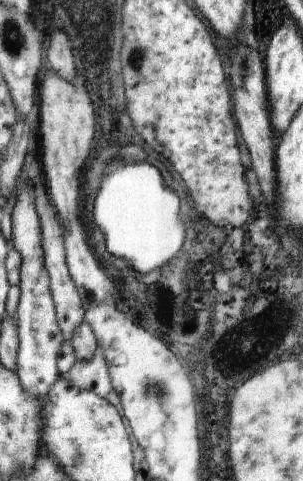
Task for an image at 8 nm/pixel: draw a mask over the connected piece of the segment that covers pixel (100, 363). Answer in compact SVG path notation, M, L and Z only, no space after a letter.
M98 346L90 361L77 360L71 370L61 377L67 378L70 384L81 390L89 390L108 400L120 413L122 412L119 395L113 388L108 364L101 347Z

